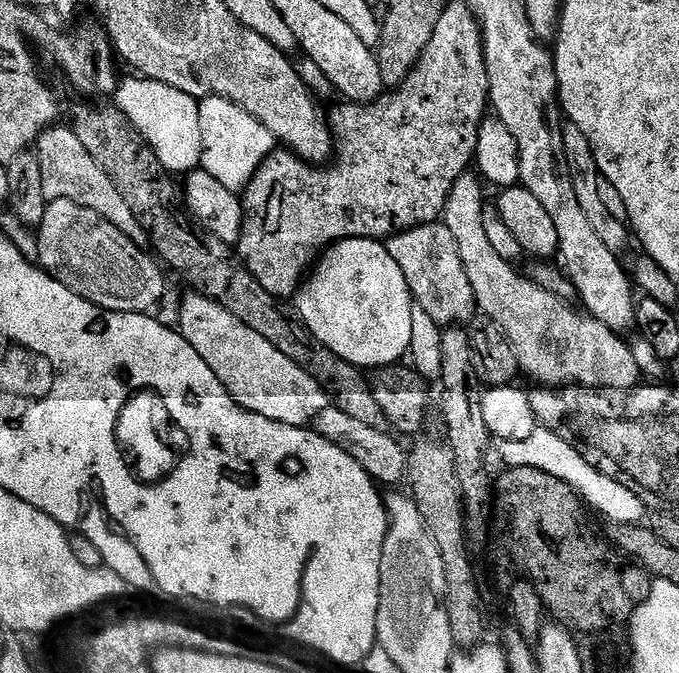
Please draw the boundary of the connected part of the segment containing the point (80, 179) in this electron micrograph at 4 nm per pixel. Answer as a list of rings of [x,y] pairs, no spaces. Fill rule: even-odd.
[[[53,126],[45,128],[36,139],[34,151],[38,158],[38,167],[42,173],[42,194],[49,202],[53,200],[65,200],[74,202],[86,210],[94,210],[94,214],[102,214],[106,222],[118,226],[122,234],[126,234],[138,245],[148,244],[148,235],[138,226],[138,218],[134,218],[134,213],[130,211],[130,206],[122,199],[122,194],[118,194],[114,182],[106,178],[106,173],[100,169],[98,162],[90,158],[86,146],[78,142],[78,136],[74,134],[71,127]]]

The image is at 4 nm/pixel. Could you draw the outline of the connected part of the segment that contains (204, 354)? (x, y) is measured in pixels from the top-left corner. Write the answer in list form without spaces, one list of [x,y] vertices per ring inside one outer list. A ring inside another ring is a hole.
[[[192,290],[187,294],[189,296],[180,304],[178,331],[186,342],[190,342],[190,346],[194,346],[194,350],[198,350],[198,358],[202,358],[202,362],[206,362],[210,370],[214,370],[218,382],[226,386],[236,403],[254,414],[262,414],[262,418],[270,418],[274,422],[282,422],[295,428],[309,427],[318,418],[318,414],[330,407],[323,386],[310,373],[302,370],[302,366],[290,362],[290,358],[286,358],[282,350],[274,350],[274,346],[270,346],[270,342],[266,342],[262,334],[254,334],[254,330],[250,330],[246,322],[238,322],[238,318],[234,318],[230,310],[218,306],[218,302],[214,302],[203,292]]]

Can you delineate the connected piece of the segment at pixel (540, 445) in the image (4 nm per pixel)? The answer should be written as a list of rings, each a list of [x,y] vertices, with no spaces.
[[[537,430],[533,436],[522,442],[499,441],[498,452],[508,468],[533,468],[542,470],[546,475],[562,478],[571,486],[589,509],[601,512],[612,524],[640,524],[645,519],[646,509],[632,491],[622,486],[605,472],[601,472],[595,463],[592,464],[572,444],[563,440],[563,435],[552,430]]]

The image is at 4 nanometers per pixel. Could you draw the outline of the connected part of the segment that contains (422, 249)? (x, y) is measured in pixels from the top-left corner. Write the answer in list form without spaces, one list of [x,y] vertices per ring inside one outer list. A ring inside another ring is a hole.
[[[443,222],[397,232],[395,236],[388,237],[386,247],[398,270],[402,270],[402,278],[406,278],[415,307],[419,311],[421,308],[434,323],[439,326],[464,326],[477,315],[476,299],[458,254],[458,242],[454,242],[454,234],[450,234]]]

